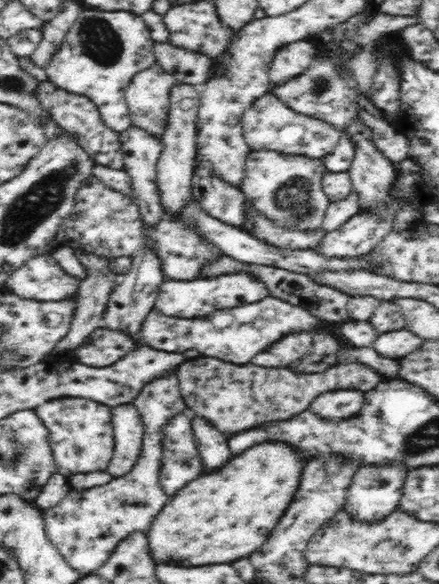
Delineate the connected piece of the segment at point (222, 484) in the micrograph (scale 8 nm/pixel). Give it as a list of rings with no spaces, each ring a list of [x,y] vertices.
[[[271,441],[243,451],[221,469],[191,481],[149,527],[153,559],[197,567],[251,555],[265,543],[293,501],[307,461],[309,457],[289,443]]]

